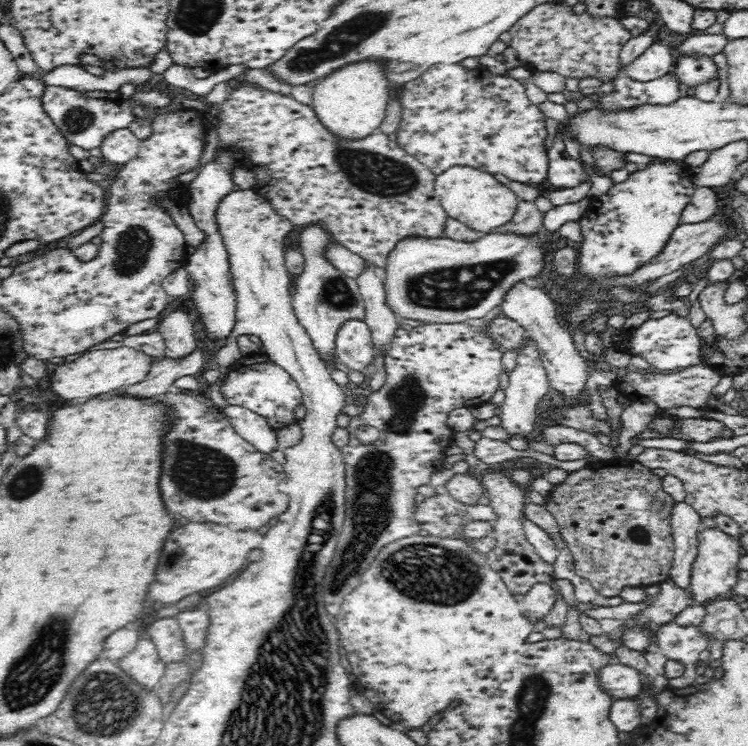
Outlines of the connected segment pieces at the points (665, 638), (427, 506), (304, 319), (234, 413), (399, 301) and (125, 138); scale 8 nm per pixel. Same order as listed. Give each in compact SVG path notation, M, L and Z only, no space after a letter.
M674 621L656 628L654 634L654 642L670 660L685 664L682 676L669 679L670 686L682 688L694 684L698 654L709 648L710 639L698 627L680 626Z
M465 460L456 461L454 463L447 463L441 470L437 470L431 478L429 483L436 491L434 496L426 498L424 502L417 504L416 508L416 523L420 525L422 530L426 530L432 536L438 536L439 538L454 537L459 529L473 521L486 521L491 523L498 518L496 512L490 506L482 506L482 504L474 504L469 506L468 504L461 504L457 502L447 490L447 483L454 477L455 474L467 473L470 470L468 463Z
M322 224L308 225L300 232L300 244L299 248L305 258L304 272L299 275L298 280L294 283L296 286L296 293L292 295L292 308L295 312L298 322L305 328L305 331L310 335L315 349L318 351L319 357L324 360L332 360L334 368L336 370L344 370L346 365L341 363L337 358L337 352L335 351L335 338L336 332L342 328L342 324L346 320L358 320L364 321L366 318L366 307L364 307L364 299L359 292L358 283L355 279L342 275L340 270L336 270L329 262L323 257L323 252L327 247L327 244L334 242L332 235L322 226Z
M226 405L222 411L228 415L235 431L256 450L270 454L279 448L276 430L263 416L242 405Z
M587 197L553 207L543 215L544 230L538 230L534 236L492 232L472 242L446 237L400 239L388 254L382 273L387 305L398 319L446 324L480 322L480 318L484 318L489 324L500 314L499 304L516 283L532 277L541 279L547 266L542 244L546 244L551 239L550 234L558 232L565 222L580 221L591 202Z
M121 128L103 139L100 150L106 160L110 160L115 165L122 165L136 158L140 142L130 128Z

